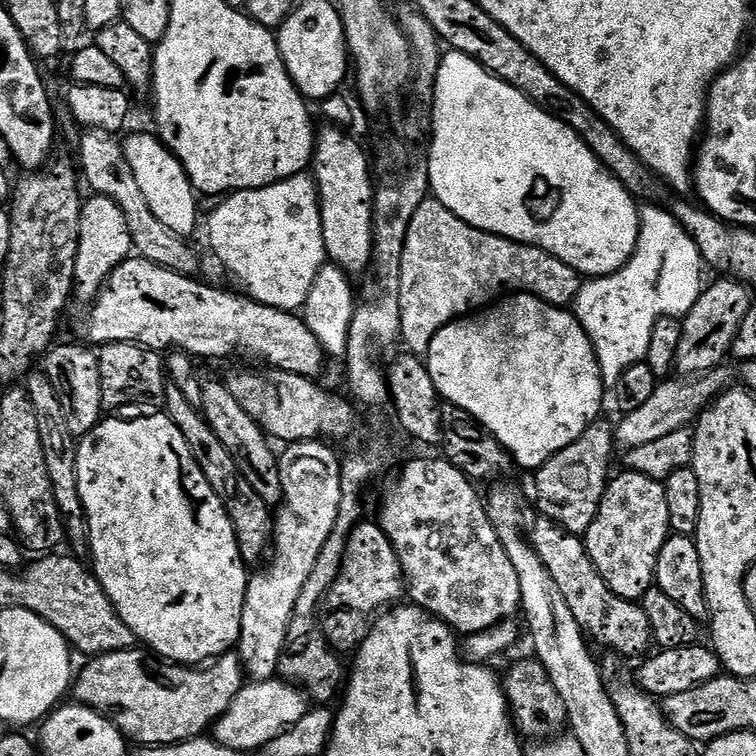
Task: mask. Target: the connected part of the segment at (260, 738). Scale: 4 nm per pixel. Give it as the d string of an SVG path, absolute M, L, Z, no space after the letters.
M273 678L245 683L244 689L234 698L230 710L214 725L216 743L234 750L238 754L267 749L268 743L292 728L309 712L310 701L301 689L287 680Z

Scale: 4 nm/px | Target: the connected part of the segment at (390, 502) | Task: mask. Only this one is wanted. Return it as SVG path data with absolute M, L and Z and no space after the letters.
M447 458L439 459L412 460L401 470L400 477L396 480L396 485L389 490L388 497L384 500L384 513L378 517L378 523L381 530L386 534L386 538L390 538L390 542L394 546L394 554L398 554L398 562L404 571L407 599L415 607L423 608L424 611L432 613L439 620L443 620L457 633L471 634L486 631L488 628L501 624L503 620L513 619L521 611L518 573L514 570L514 562L510 562L510 558L506 554L506 550L490 522L485 501L482 499L482 496L476 493L477 485L464 476L462 470L458 470Z

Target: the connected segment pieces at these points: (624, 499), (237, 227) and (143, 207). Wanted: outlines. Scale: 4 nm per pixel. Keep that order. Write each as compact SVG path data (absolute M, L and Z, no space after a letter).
M623 471L609 479L598 514L582 539L606 586L622 598L640 602L656 583L658 550L670 535L670 509L666 507L666 490L661 481Z
M311 175L291 176L265 188L225 195L208 218L208 244L213 254L251 300L283 312L303 309L315 276L326 263L320 195Z
M93 128L83 133L80 140L80 160L78 168L82 173L85 185L92 187L91 191L98 196L105 196L118 202L122 214L126 214L126 224L130 226L130 238L133 249L143 259L154 262L163 268L180 272L183 276L192 276L200 268L200 260L194 249L188 245L185 237L179 236L173 230L167 229L155 218L153 211L146 203L134 174L131 172L130 162L124 153L124 146L115 135L101 128Z

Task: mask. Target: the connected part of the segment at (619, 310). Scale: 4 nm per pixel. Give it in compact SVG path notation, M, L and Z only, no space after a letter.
M667 207L665 208L644 208L639 209L640 214L640 233L638 234L638 242L636 243L636 249L634 254L628 260L628 263L624 267L619 268L614 274L609 276L601 276L599 278L588 278L581 283L578 294L574 301L574 315L578 318L578 322L586 330L586 334L590 338L590 342L594 346L596 351L596 357L598 358L598 366L600 371L598 375L604 380L605 389L612 390L618 381L622 378L622 374L630 366L635 364L643 364L648 359L648 351L650 350L650 334L654 334L654 326L664 316L674 316L677 318L683 318L690 309L694 306L694 302L698 302L702 291L702 283L700 284L700 268L702 269L702 261L700 258L700 251L698 246L694 246L694 242L690 238L688 231L683 228L677 221L675 216Z

